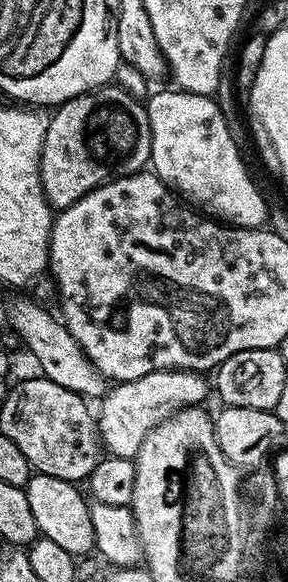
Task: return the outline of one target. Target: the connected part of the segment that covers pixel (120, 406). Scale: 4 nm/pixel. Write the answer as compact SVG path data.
M158 370L137 380L112 385L97 406L97 425L101 446L107 454L134 459L141 444L157 424L171 417L176 410L206 403L209 382L197 370Z

